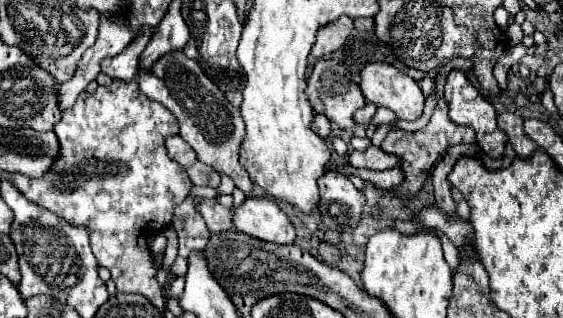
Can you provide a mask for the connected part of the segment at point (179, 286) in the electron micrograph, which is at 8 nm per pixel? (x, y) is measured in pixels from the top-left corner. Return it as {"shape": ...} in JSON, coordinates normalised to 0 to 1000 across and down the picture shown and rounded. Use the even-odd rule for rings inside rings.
{"shape":[[[309,871],[309,884],[302,890],[295,890],[291,896],[291,909],[295,909],[295,921],[302,928],[306,921],[306,934],[309,940],[320,940],[320,928],[323,928],[323,909],[327,909],[327,871]]]}

